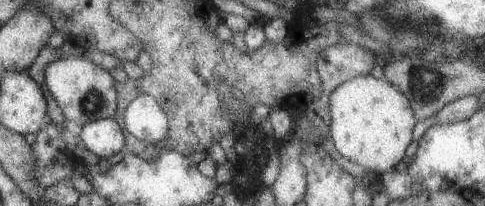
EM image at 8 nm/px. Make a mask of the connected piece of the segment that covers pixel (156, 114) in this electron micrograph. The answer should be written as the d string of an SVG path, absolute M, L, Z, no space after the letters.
M138 93L124 110L126 130L135 138L160 147L167 136L168 120L152 96Z

